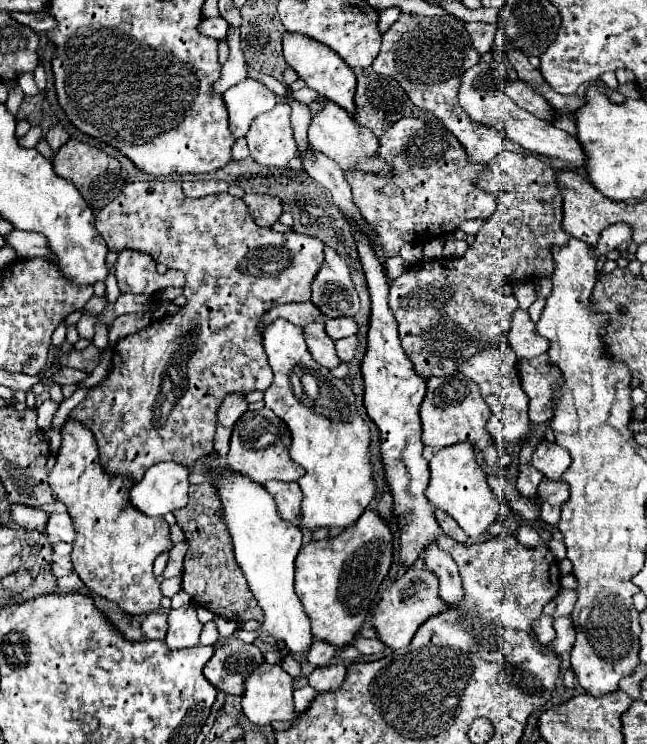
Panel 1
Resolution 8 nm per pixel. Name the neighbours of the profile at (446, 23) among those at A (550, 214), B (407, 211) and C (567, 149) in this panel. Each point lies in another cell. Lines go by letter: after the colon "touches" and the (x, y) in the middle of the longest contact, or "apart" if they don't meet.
A: touches (495, 156)
B: touches (467, 152)
C: touches (467, 112)

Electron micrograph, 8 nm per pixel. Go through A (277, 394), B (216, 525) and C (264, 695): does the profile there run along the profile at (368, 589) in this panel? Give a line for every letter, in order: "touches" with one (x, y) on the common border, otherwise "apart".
A: touches (355, 522)
B: apart
C: apart

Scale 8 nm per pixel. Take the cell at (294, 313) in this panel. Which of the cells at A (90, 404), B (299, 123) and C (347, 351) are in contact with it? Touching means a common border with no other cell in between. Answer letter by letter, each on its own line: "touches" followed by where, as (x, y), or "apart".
A: touches (274, 307)
B: apart
C: apart

